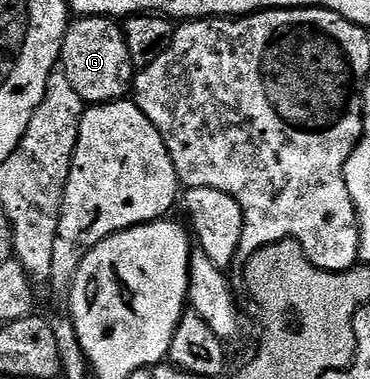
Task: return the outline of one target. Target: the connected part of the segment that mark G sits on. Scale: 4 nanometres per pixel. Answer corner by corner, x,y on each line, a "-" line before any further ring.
80,16
72,19
63,39
61,71
67,75
84,105
124,99
133,84
133,67
122,27
114,19
105,16

